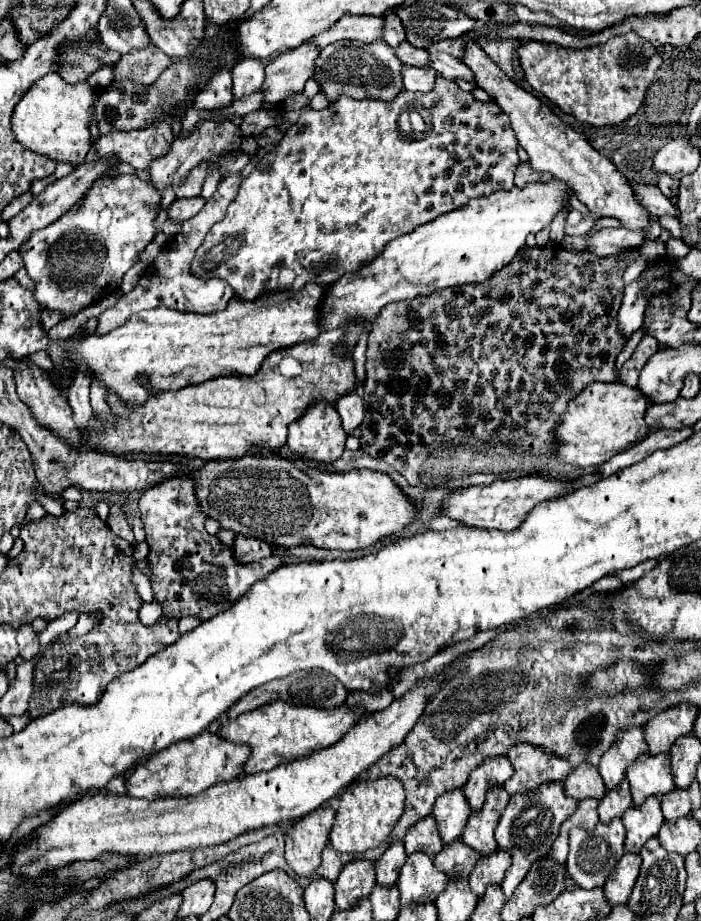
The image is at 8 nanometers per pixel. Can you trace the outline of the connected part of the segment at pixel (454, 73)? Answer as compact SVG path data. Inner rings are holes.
M443 52L429 54L429 66L435 68L447 80L465 80L465 82L473 82L475 84L473 72L461 60L453 58L449 54L443 54Z

